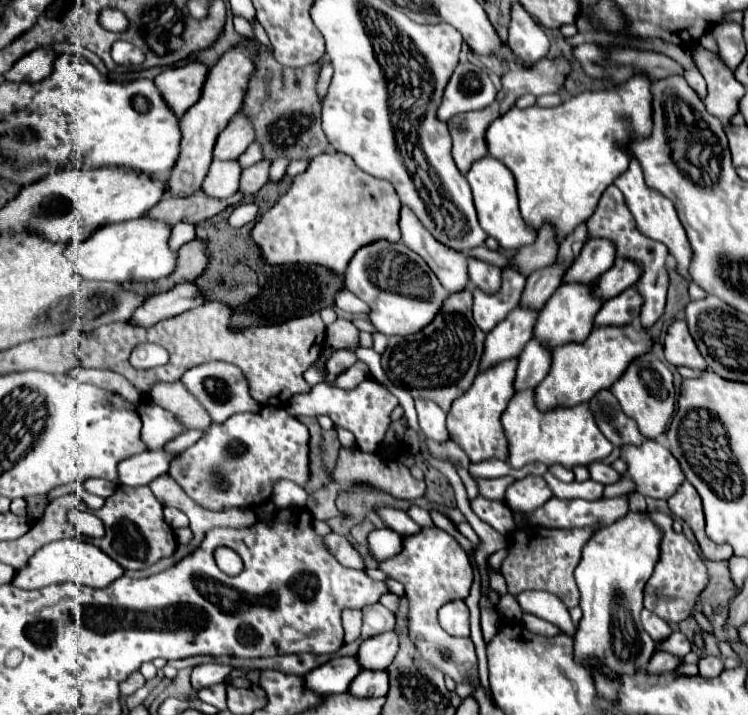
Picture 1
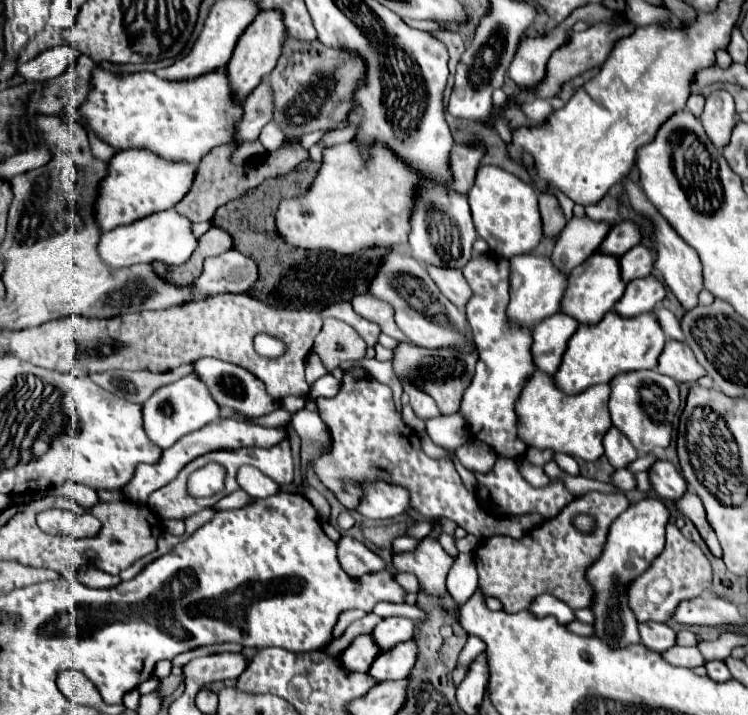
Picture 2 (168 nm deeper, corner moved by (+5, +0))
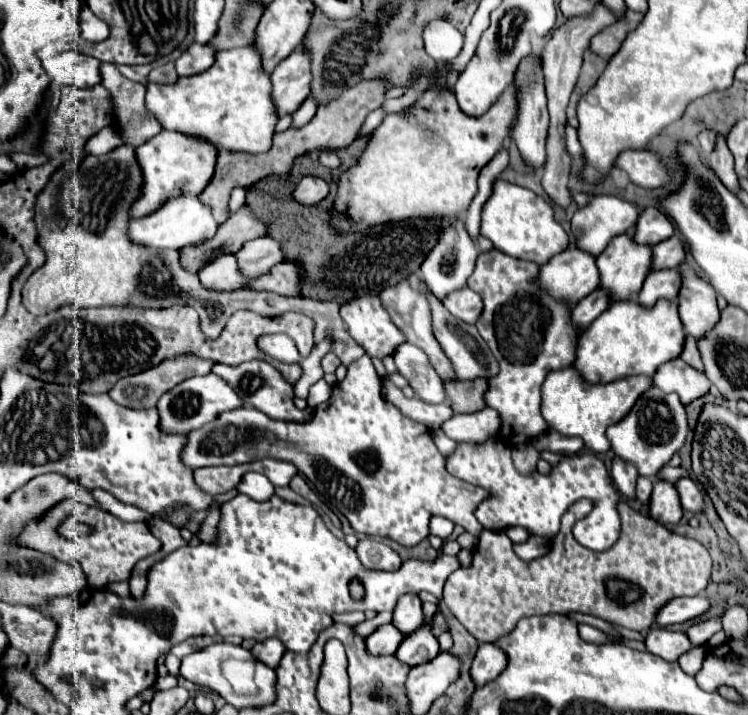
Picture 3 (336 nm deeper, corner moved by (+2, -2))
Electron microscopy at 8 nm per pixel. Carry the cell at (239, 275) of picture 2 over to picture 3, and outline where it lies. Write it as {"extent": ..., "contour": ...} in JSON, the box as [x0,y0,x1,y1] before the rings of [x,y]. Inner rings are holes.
{"extent":[238,237,282,279],"contour":[[[260,237],[250,243],[246,243],[238,253],[238,271],[246,279],[258,279],[260,275],[266,275],[276,263],[282,261],[282,251],[278,243],[270,237]]]}

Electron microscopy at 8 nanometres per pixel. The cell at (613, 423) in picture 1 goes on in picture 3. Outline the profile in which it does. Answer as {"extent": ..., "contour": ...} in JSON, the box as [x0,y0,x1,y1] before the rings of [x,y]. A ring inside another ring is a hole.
{"extent":[610,457,638,497],"contour":[[[614,457],[612,459],[612,467],[610,467],[610,475],[614,479],[614,483],[618,485],[618,489],[626,495],[626,497],[634,497],[634,487],[636,487],[636,479],[638,479],[638,469],[634,469],[632,463]]]}

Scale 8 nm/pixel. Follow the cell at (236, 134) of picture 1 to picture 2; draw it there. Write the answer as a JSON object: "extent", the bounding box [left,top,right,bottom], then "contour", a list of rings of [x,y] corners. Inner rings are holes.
{"extent":[235,81,273,143],"contour":[[[263,81],[243,103],[245,107],[245,115],[239,123],[239,127],[235,129],[235,135],[239,139],[239,143],[243,141],[253,141],[259,137],[261,129],[273,119],[273,93],[271,93],[271,85],[267,81]]]}

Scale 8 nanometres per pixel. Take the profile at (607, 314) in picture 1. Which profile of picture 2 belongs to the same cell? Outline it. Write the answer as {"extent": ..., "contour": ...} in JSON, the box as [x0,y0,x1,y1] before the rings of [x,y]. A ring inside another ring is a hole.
{"extent":[613,275,665,317],"contour":[[[653,275],[627,283],[623,299],[613,307],[623,317],[635,317],[655,309],[665,297],[665,283]]]}

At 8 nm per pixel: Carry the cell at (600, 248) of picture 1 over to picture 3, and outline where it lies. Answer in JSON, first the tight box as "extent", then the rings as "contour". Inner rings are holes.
{"extent":[632,207,674,247],"contour":[[[648,207],[648,209],[640,211],[632,239],[638,245],[650,245],[652,247],[652,245],[656,245],[672,235],[674,235],[672,221],[658,207]]]}

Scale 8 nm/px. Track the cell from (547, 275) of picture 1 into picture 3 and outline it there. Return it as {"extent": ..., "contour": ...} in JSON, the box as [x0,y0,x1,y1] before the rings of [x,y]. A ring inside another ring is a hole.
{"extent":[570,195,638,257],"contour":[[[598,195],[598,197],[592,197],[592,201],[586,207],[582,207],[574,213],[574,217],[570,221],[570,231],[574,235],[578,249],[598,257],[616,235],[632,231],[636,219],[638,219],[636,205],[632,205],[620,197],[614,197],[614,195]]]}

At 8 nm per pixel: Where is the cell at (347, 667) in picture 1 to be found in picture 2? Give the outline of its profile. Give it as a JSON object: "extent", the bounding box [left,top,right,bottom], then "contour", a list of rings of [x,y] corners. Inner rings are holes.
{"extent":[341,633,381,671],"contour":[[[371,633],[359,635],[343,653],[341,653],[341,663],[343,669],[347,671],[369,671],[371,663],[375,657],[381,653],[379,645],[375,645],[375,639]]]}

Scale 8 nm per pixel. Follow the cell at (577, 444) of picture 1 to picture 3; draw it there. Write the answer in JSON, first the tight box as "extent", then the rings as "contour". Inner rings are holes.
{"extent":[542,369,652,453],"contour":[[[558,369],[550,371],[542,383],[542,417],[548,423],[548,429],[558,431],[566,437],[580,437],[584,447],[592,453],[608,453],[610,441],[606,439],[606,427],[614,421],[620,421],[630,407],[636,403],[638,395],[652,385],[652,379],[644,375],[634,375],[630,379],[618,379],[618,383],[602,383],[586,387],[574,379],[574,371]]]}

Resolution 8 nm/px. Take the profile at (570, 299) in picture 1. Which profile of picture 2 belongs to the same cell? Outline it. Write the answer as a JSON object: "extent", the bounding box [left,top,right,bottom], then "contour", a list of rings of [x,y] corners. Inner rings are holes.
{"extent":[561,251,627,323],"contour":[[[597,251],[585,263],[581,263],[569,273],[569,287],[565,291],[561,311],[575,317],[579,323],[597,323],[623,297],[625,287],[627,285],[621,281],[619,257]]]}

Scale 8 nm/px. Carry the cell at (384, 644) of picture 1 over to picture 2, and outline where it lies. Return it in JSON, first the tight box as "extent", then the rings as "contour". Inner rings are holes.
{"extent":[373,617,415,651],"contour":[[[387,617],[375,627],[373,637],[381,647],[381,651],[387,651],[401,641],[413,639],[413,629],[415,629],[415,623],[407,617]]]}

